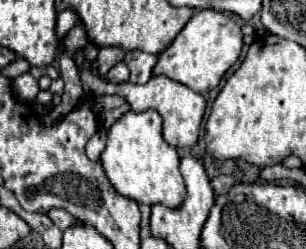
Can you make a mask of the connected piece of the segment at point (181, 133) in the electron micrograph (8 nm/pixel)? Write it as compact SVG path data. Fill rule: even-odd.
M165 75L151 77L151 81L147 81L145 85L111 83L111 81L105 81L105 77L101 77L101 79L97 79L97 85L101 85L103 91L117 91L119 95L123 95L131 105L131 111L135 111L135 113L155 109L163 119L163 138L171 147L187 149L187 147L193 147L197 143L201 119L203 119L203 113L205 113L205 97L203 95L191 91L189 87L169 79Z

